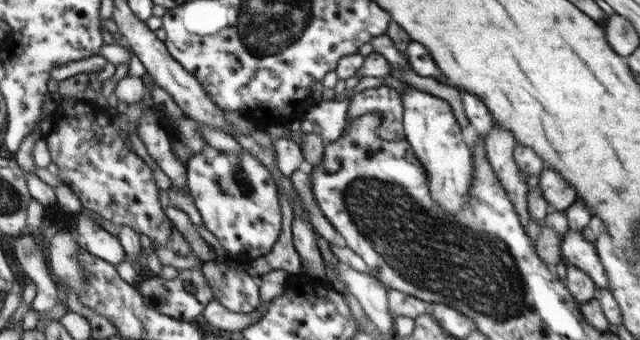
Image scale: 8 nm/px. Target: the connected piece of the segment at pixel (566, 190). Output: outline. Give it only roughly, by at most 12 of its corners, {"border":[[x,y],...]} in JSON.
{"border":[[552,168],[538,188],[552,211],[578,200],[575,188]]}

